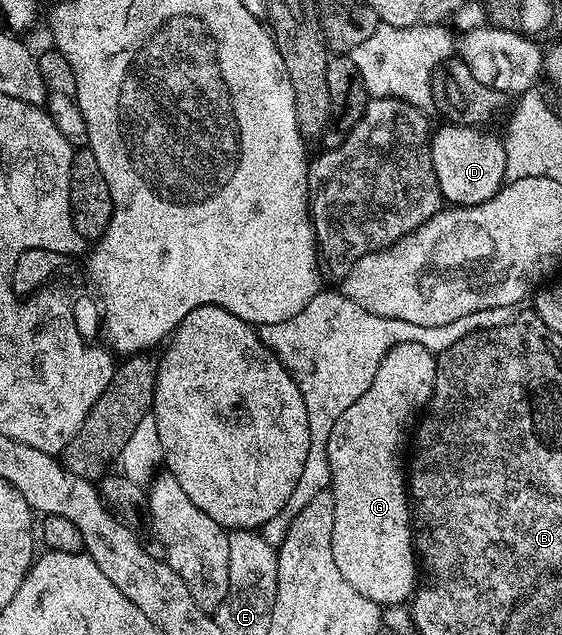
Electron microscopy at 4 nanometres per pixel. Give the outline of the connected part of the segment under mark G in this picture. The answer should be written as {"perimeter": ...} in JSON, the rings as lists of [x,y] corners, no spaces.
{"perimeter":[[[398,344],[388,352],[380,362],[376,370],[376,378],[372,378],[372,386],[344,410],[340,418],[336,418],[336,426],[332,426],[332,434],[328,434],[328,462],[330,463],[330,483],[334,494],[334,521],[332,522],[332,558],[336,562],[336,570],[344,574],[344,582],[352,586],[352,590],[360,590],[364,598],[372,598],[380,606],[386,604],[398,604],[409,601],[414,595],[416,587],[416,574],[412,572],[412,562],[414,563],[414,551],[412,545],[412,522],[410,519],[410,508],[408,505],[408,480],[404,475],[404,456],[402,460],[402,439],[406,436],[406,427],[415,419],[414,412],[421,413],[426,405],[430,402],[430,395],[434,392],[434,383],[436,382],[436,370],[438,361],[435,353],[428,351],[424,346],[419,344]]]}

